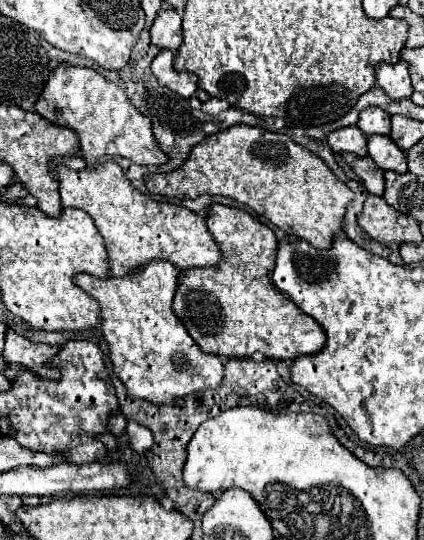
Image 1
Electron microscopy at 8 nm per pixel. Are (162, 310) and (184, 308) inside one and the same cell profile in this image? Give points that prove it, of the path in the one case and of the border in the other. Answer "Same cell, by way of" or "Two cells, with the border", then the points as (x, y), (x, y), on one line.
Two cells, with the border (180, 271), (180, 282), (173, 298), (173, 310), (177, 318), (185, 325), (191, 338), (199, 345), (199, 348), (202, 348), (206, 353), (215, 354)

